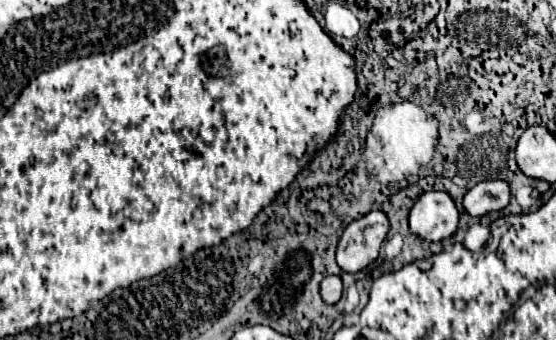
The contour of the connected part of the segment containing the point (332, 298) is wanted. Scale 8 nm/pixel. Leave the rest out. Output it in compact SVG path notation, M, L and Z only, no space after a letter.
M327 276L321 286L321 298L325 300L325 304L337 304L341 300L341 292L343 292L343 282L339 276Z

